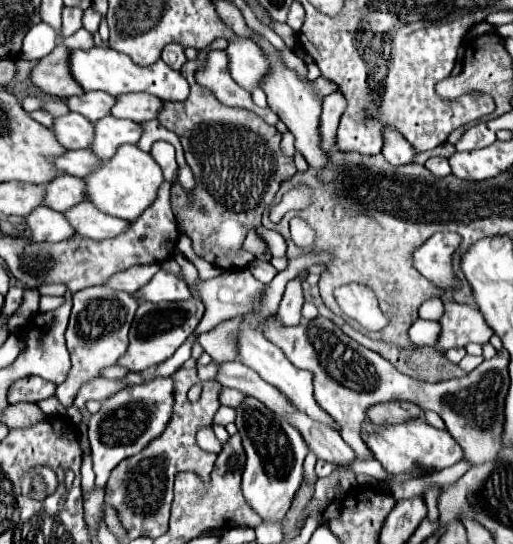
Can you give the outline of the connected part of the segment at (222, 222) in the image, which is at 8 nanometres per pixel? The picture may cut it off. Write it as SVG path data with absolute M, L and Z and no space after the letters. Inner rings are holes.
M216 39L212 45L202 51L198 51L198 57L194 61L186 61L186 65L182 67L182 73L190 83L188 99L182 101L182 103L172 103L172 101L168 103L166 101L162 105L162 109L160 109L160 113L158 113L160 125L164 125L166 129L174 131L180 137L180 143L182 143L184 155L186 155L186 163L190 165L190 169L194 173L194 179L196 179L192 195L188 195L178 182L171 186L171 209L176 217L180 217L180 221L182 221L182 225L180 225L182 233L186 233L192 239L194 253L198 257L206 259L208 263L220 267L220 269L246 267L248 261L254 259L252 253L242 253L242 243L246 239L246 233L250 229L254 229L256 225L260 225L262 213L274 201L274 195L280 189L280 183L296 173L296 167L294 167L292 159L286 159L282 155L282 151L280 151L282 135L276 131L276 127L266 125L252 111L246 111L246 109L240 109L240 107L222 105L208 89L204 89L204 87L200 87L196 83L194 73L204 63L204 57L207 57L207 54L212 50L224 50L226 43L228 43L226 39ZM188 197L194 197L194 205L191 206L187 203L186 199Z

